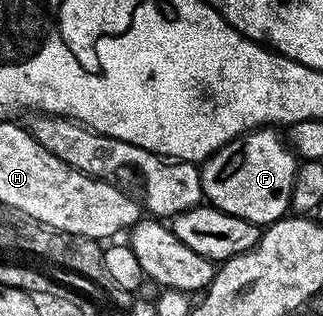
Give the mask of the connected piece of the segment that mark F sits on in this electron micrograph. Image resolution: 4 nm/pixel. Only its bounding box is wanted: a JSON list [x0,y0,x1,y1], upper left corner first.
[200,128,298,228]

